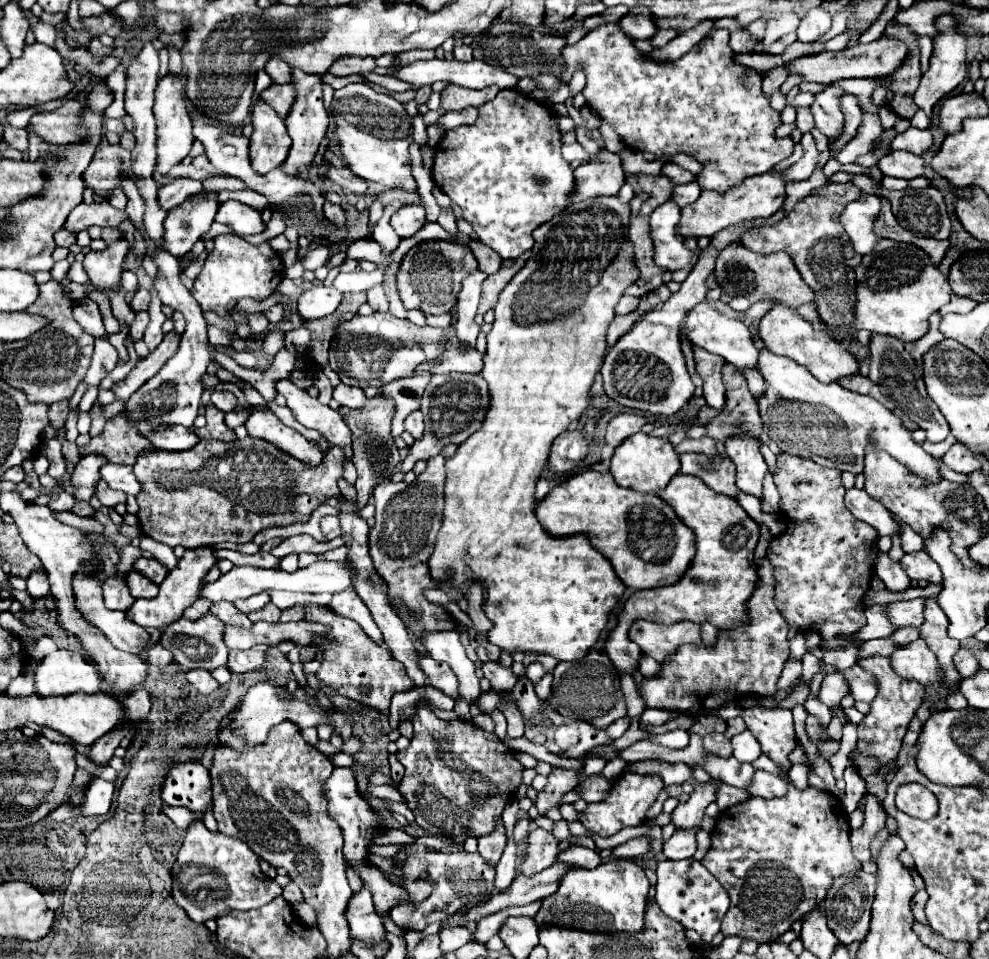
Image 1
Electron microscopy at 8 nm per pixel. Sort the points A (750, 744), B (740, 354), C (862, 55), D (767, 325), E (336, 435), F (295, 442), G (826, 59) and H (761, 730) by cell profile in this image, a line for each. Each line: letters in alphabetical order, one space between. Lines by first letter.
A
B
C G
D
E
F
H

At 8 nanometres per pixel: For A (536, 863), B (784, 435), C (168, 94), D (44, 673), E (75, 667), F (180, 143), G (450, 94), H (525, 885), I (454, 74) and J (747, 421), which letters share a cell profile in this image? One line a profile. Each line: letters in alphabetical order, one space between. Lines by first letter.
A
B
C F
D E
G
H
I
J

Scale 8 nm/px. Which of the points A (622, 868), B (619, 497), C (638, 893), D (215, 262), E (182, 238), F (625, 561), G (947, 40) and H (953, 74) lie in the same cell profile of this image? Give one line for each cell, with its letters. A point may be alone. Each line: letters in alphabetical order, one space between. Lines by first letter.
A C
B F
D
E
G H

